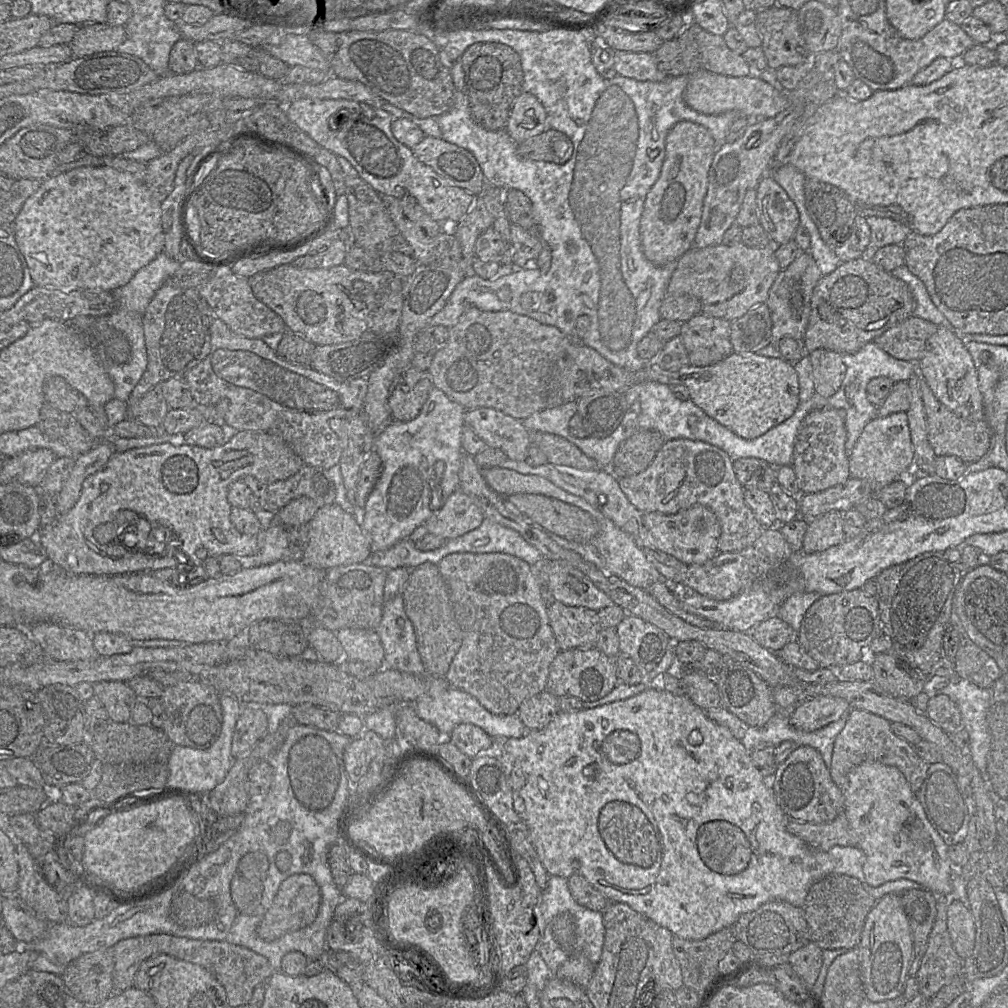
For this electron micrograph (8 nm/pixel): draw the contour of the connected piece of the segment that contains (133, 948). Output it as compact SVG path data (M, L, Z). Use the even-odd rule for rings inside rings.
M149 934L120 940L112 946L112 954L114 992L121 992L133 986L136 972L143 961L154 955L166 954L208 970L225 988L230 1007L249 1004L254 988L265 984L274 972L266 957L225 940L197 940L169 934Z

